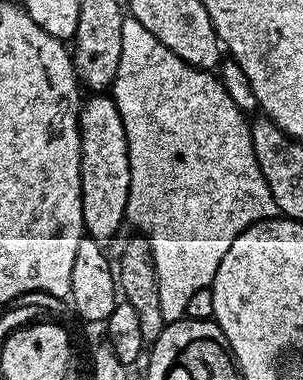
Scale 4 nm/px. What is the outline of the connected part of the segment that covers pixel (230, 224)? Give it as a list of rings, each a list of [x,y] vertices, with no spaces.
[[[126,18],[122,22],[122,58],[118,58],[118,72],[110,89],[110,95],[116,101],[122,114],[122,126],[126,126],[126,142],[130,158],[130,190],[128,191],[127,223],[133,224],[133,229],[139,230],[147,237],[150,250],[153,252],[153,262],[157,270],[158,297],[161,302],[162,318],[166,322],[185,319],[184,311],[190,303],[193,294],[198,290],[211,288],[214,274],[218,274],[218,262],[230,250],[234,238],[242,234],[250,225],[259,220],[277,219],[278,209],[274,202],[274,194],[270,194],[270,186],[266,186],[266,178],[262,178],[262,170],[258,166],[258,158],[254,158],[254,142],[252,141],[252,126],[249,117],[240,111],[232,98],[221,86],[219,79],[211,71],[190,66],[178,54],[166,50],[142,22]]]

